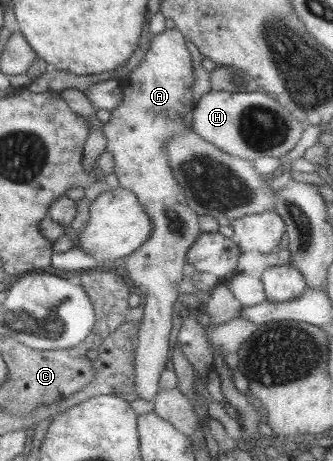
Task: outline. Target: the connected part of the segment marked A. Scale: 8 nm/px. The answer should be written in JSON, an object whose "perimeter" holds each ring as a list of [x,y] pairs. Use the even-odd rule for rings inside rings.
{"perimeter":[[[169,28],[161,33],[153,35],[150,47],[145,51],[145,57],[133,69],[129,77],[120,80],[123,90],[123,101],[111,110],[111,117],[104,123],[104,134],[107,138],[106,151],[113,154],[114,172],[117,174],[120,186],[135,193],[139,203],[143,206],[147,216],[153,222],[153,231],[149,233],[149,239],[127,256],[125,266],[127,273],[135,288],[144,296],[145,308],[141,328],[138,330],[136,347],[136,375],[135,389],[139,399],[153,401],[159,391],[159,375],[170,366],[173,339],[171,330],[173,323],[173,305],[177,301],[178,284],[185,280],[183,275],[186,265],[187,252],[193,242],[201,235],[199,215],[195,213],[187,201],[185,193],[177,181],[171,165],[169,165],[169,153],[167,153],[167,140],[179,132],[185,132],[193,127],[193,85],[195,77],[191,53],[186,45],[185,36],[177,28]]]}

